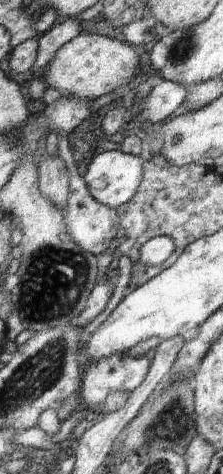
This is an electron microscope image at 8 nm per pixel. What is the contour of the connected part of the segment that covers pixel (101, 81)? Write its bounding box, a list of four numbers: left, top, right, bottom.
[45,34,139,101]

